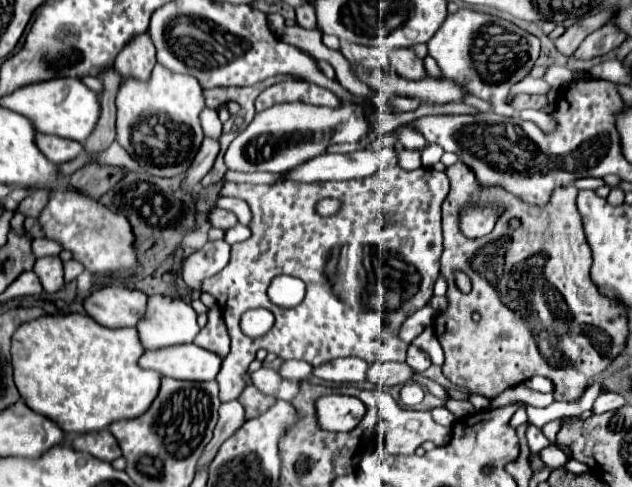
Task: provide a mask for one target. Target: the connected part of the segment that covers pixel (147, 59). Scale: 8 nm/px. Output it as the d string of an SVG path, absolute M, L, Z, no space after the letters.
M138 34L138 38L134 38L134 42L128 42L122 50L122 54L118 54L114 68L122 74L122 78L126 76L134 76L138 80L148 80L152 74L152 68L156 64L156 48L150 40L150 34Z

